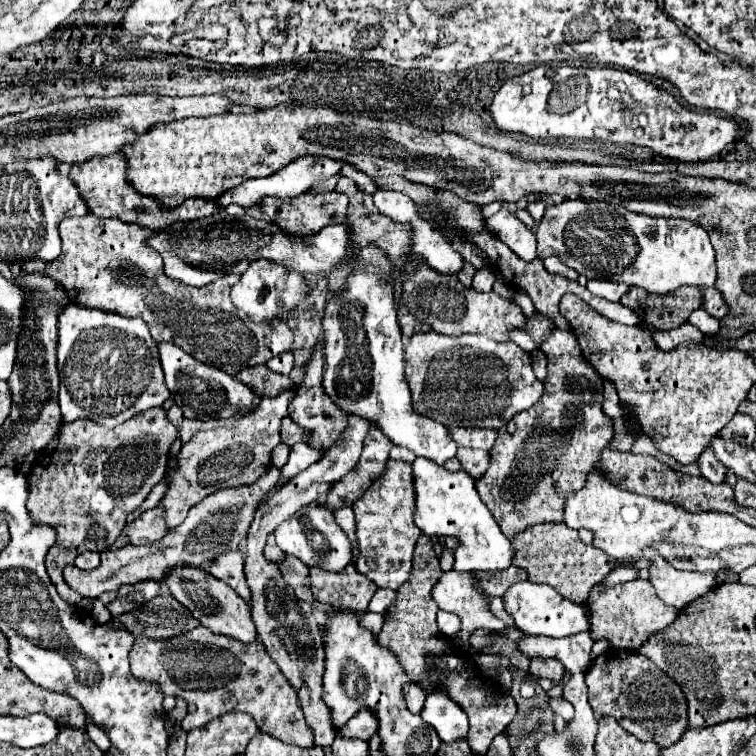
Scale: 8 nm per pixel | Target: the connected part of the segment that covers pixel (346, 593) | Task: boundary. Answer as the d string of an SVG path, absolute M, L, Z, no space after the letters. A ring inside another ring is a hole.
M354 562L340 572L310 568L310 580L316 600L336 606L342 612L364 612L378 589L374 582L356 570Z

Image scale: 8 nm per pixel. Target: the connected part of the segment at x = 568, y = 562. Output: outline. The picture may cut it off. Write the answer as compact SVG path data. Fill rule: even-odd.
M538 524L532 526L512 542L516 548L516 556L512 564L524 568L528 572L528 580L550 584L560 596L582 602L588 598L588 592L594 584L598 584L608 572L608 556L600 552L596 546L588 546L578 538L578 530L568 528L566 524Z

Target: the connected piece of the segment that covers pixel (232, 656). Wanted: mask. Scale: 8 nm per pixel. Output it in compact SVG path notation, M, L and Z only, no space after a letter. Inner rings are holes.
M208 630L202 632L198 640L202 642L194 642L192 636L190 642L182 642L178 636L166 640L136 636L128 654L132 674L138 680L158 684L162 696L184 698L188 704L196 704L198 716L186 716L182 722L184 730L204 726L226 712L240 710L254 718L260 732L266 732L280 742L300 748L314 746L314 736L304 722L296 690L288 684L260 640L242 644L232 638L216 636Z

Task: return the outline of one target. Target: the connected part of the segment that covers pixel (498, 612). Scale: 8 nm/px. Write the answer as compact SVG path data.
M492 598L492 604L490 604L490 608L492 608L492 614L494 614L494 616L498 616L500 620L504 620L508 626L514 626L514 620L508 616L508 612L504 612L502 598Z

